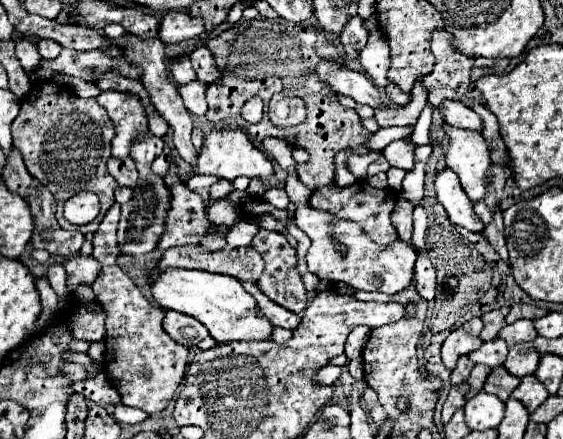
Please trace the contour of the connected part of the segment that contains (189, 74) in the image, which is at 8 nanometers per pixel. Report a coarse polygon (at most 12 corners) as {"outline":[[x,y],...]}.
{"outline":[[189,53],[169,61],[169,73],[179,85],[197,79]]}

